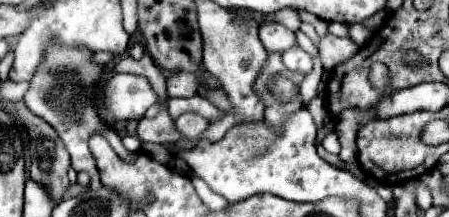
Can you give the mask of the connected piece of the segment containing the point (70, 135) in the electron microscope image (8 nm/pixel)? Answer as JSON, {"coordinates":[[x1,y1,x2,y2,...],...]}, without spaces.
{"coordinates":[[52,42,50,48,46,50,46,58,42,62,42,66,38,68,38,72,34,74,34,78,30,80,30,90,24,96,24,104,40,118,44,118,62,138,64,146,70,152,72,158,72,168,78,172,88,172,92,182,90,188,102,188,100,184,100,174,96,168,96,160,88,148,88,140,94,132,98,132,100,136,104,136,110,146,114,148,114,152,126,160,126,162,134,162,140,156,140,150,130,154,124,146,120,136,108,128,106,124,100,122,98,114,96,114,96,82,102,74,102,66,94,64,90,60,92,52,86,48,68,48,68,46,60,46,58,42]]}

